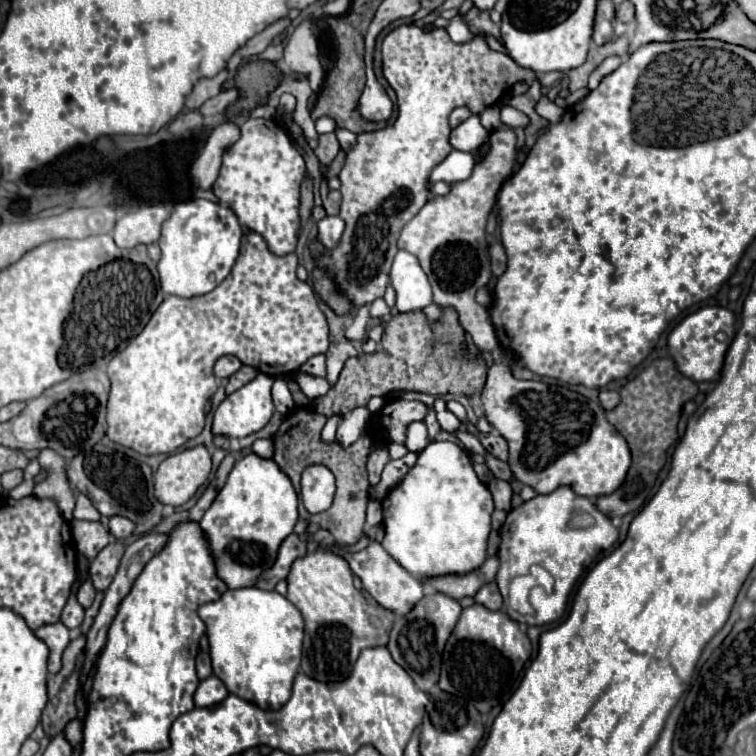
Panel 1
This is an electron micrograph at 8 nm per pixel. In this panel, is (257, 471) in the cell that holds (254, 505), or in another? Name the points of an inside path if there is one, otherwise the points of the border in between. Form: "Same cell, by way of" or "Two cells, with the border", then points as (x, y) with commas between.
Same cell, by way of (252, 508)

